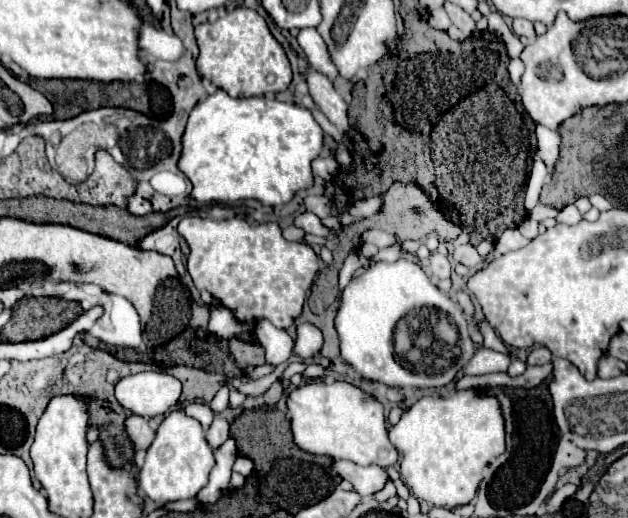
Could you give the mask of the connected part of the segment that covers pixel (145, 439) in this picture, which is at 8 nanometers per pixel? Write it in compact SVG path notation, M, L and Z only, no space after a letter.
M130 414L130 416L124 420L124 432L126 432L128 440L130 440L132 446L134 446L134 452L146 450L146 448L152 444L154 434L156 434L156 430L150 426L148 418L136 416L136 414Z

